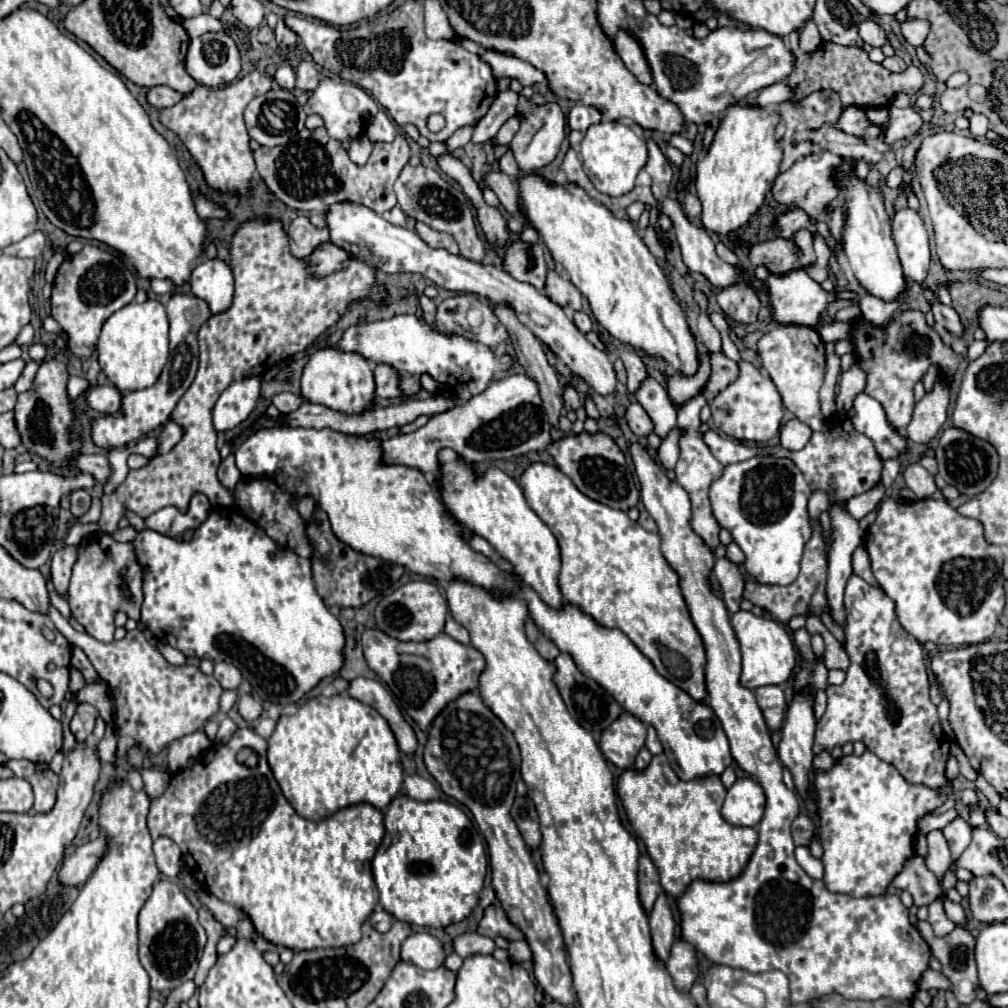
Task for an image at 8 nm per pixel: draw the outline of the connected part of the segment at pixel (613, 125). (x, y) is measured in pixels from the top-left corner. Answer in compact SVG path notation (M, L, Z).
M600 122L588 128L582 140L580 156L584 168L588 170L588 178L598 192L608 196L622 196L634 188L636 174L640 172L640 168L644 168L648 160L648 150L646 142L636 136L628 126L620 122Z

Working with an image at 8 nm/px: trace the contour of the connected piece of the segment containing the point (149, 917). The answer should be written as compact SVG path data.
M160 880L138 914L140 962L150 976L152 990L174 990L186 980L192 980L206 944L206 932L198 922L198 912L178 888L178 884Z

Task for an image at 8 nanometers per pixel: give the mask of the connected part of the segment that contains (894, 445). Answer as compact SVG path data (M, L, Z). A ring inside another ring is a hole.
M864 392L856 396L848 418L852 420L852 426L868 436L880 454L882 460L895 458L907 449L907 442L898 431L890 426L884 410L880 410L880 402L874 398L868 398Z

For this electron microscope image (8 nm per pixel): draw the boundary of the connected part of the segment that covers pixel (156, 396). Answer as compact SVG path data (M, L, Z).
M176 292L166 304L168 310L168 320L170 320L170 356L168 362L154 386L148 386L144 390L134 390L124 394L122 398L122 416L106 416L98 418L92 422L92 438L98 446L108 448L108 446L124 446L130 440L138 440L140 436L148 434L150 430L166 424L170 420L172 410L176 408L176 402L182 398L182 394L188 390L196 376L198 368L198 340L196 334L200 326L212 316L210 306L192 294Z

